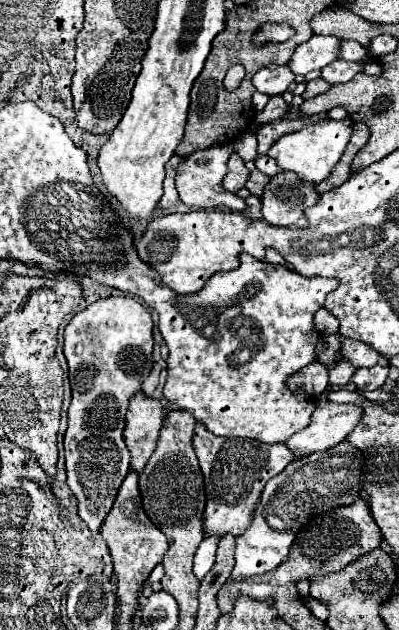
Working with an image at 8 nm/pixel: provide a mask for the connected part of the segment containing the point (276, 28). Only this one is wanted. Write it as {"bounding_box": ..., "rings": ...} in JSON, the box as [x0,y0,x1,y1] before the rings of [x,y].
{"bounding_box":[254,22,294,46],"rings":[[[268,22],[266,26],[262,26],[262,30],[258,30],[258,34],[254,34],[254,44],[262,46],[266,42],[284,42],[290,36],[294,36],[294,28],[278,22]]]}

